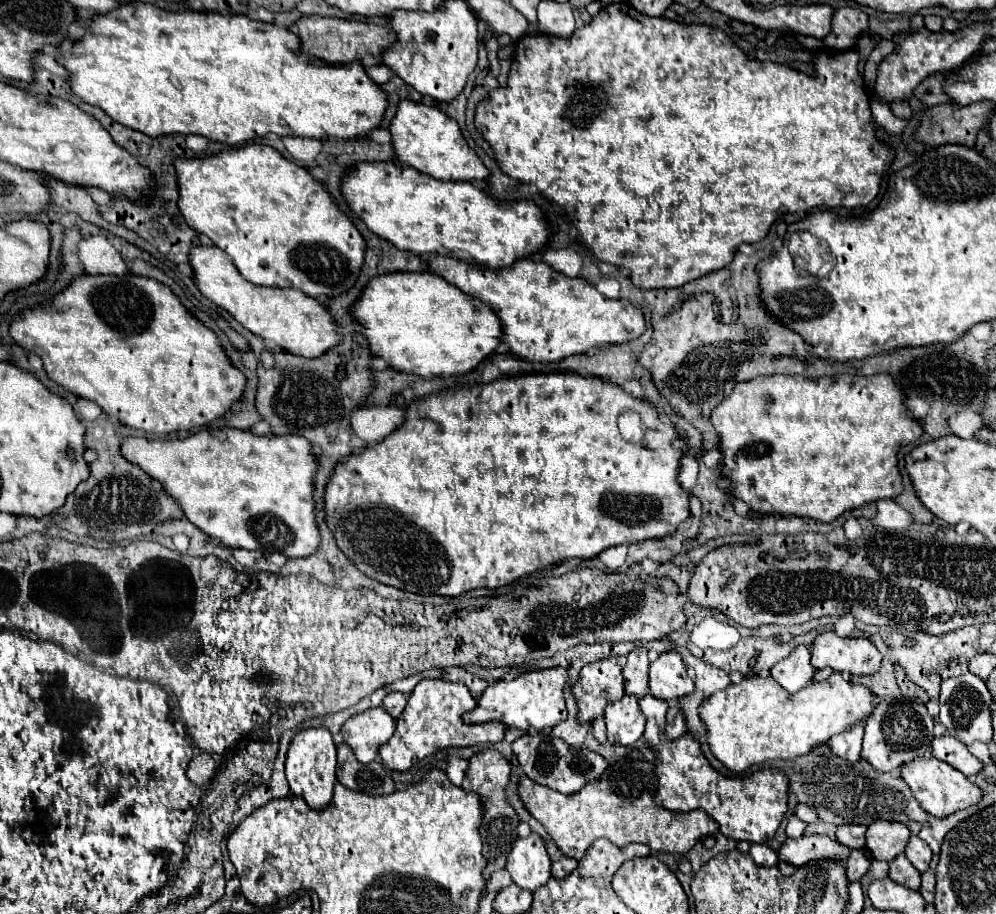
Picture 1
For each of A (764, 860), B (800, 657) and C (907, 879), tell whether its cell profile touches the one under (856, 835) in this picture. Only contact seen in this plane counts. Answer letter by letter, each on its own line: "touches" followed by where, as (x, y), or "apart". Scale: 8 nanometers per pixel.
A: apart
B: apart
C: apart

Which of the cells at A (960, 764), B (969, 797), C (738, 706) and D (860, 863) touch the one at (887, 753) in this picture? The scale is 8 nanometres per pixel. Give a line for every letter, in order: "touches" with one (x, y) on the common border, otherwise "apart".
A: touches (931, 746)
B: touches (911, 760)
C: touches (872, 711)
D: apart

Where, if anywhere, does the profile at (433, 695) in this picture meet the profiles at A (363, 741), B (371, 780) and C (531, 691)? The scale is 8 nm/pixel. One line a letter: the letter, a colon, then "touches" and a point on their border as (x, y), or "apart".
A: touches (387, 740)
B: touches (384, 765)
C: touches (482, 722)

